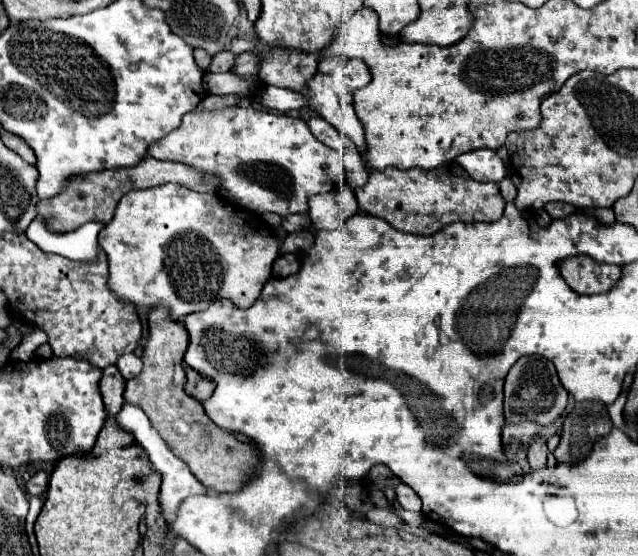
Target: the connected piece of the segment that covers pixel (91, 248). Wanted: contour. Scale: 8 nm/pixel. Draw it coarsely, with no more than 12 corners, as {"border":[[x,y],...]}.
{"border":[[37,216],[27,238],[43,252],[91,264],[103,226],[87,222],[73,232],[49,232]]}

